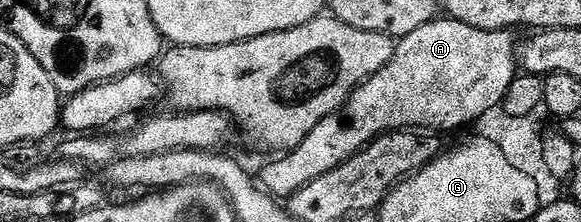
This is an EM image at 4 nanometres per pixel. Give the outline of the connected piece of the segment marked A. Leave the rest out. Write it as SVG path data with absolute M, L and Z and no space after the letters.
M438 18L427 26L419 26L419 30L411 30L411 34L396 41L387 66L354 88L340 112L332 112L323 118L323 122L319 122L319 126L315 126L315 130L311 130L311 134L307 134L307 138L303 138L303 142L292 152L274 159L277 160L274 164L262 166L261 180L259 176L261 191L268 192L274 198L288 198L307 182L347 162L385 132L394 132L400 128L430 128L433 132L450 134L456 128L465 128L475 123L492 108L500 109L505 103L511 82L519 74L519 44L513 41L513 36L514 33L509 30L479 30L452 18Z

